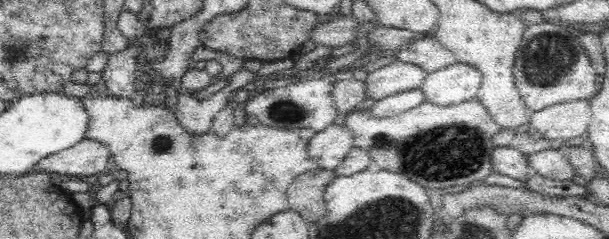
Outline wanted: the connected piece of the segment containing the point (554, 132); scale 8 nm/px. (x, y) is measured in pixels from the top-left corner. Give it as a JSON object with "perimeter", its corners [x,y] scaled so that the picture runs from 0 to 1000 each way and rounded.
{"perimeter":[[[969,418],[926,427],[870,473],[870,527],[901,590],[933,590],[964,552],[972,498]]]}

